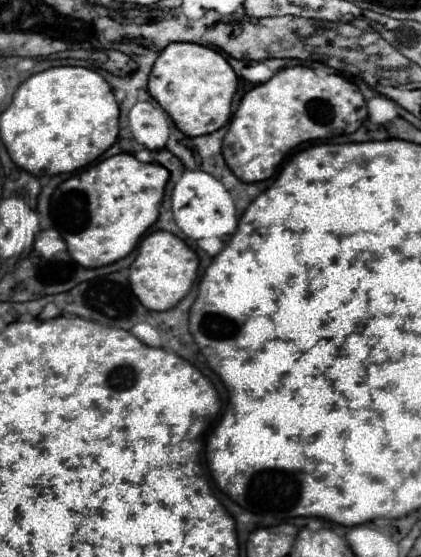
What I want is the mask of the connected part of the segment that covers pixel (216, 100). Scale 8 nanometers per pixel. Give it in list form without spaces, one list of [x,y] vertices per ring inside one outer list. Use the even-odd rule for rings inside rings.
[[[170,43],[152,67],[148,93],[160,103],[184,135],[198,137],[218,131],[230,119],[236,83],[238,77],[234,69],[216,49],[196,43]]]

